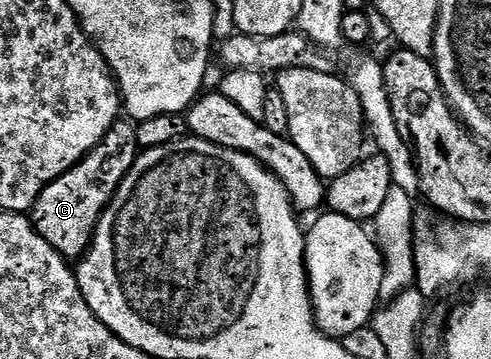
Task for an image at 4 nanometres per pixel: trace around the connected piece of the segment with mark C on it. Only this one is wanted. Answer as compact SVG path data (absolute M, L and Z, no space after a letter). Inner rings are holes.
M119 121L96 146L68 173L52 181L40 193L32 208L32 222L36 233L68 261L81 260L90 250L94 230L100 217L118 191L126 174L140 154L138 129L133 122ZM126 122L126 123L125 123Z

